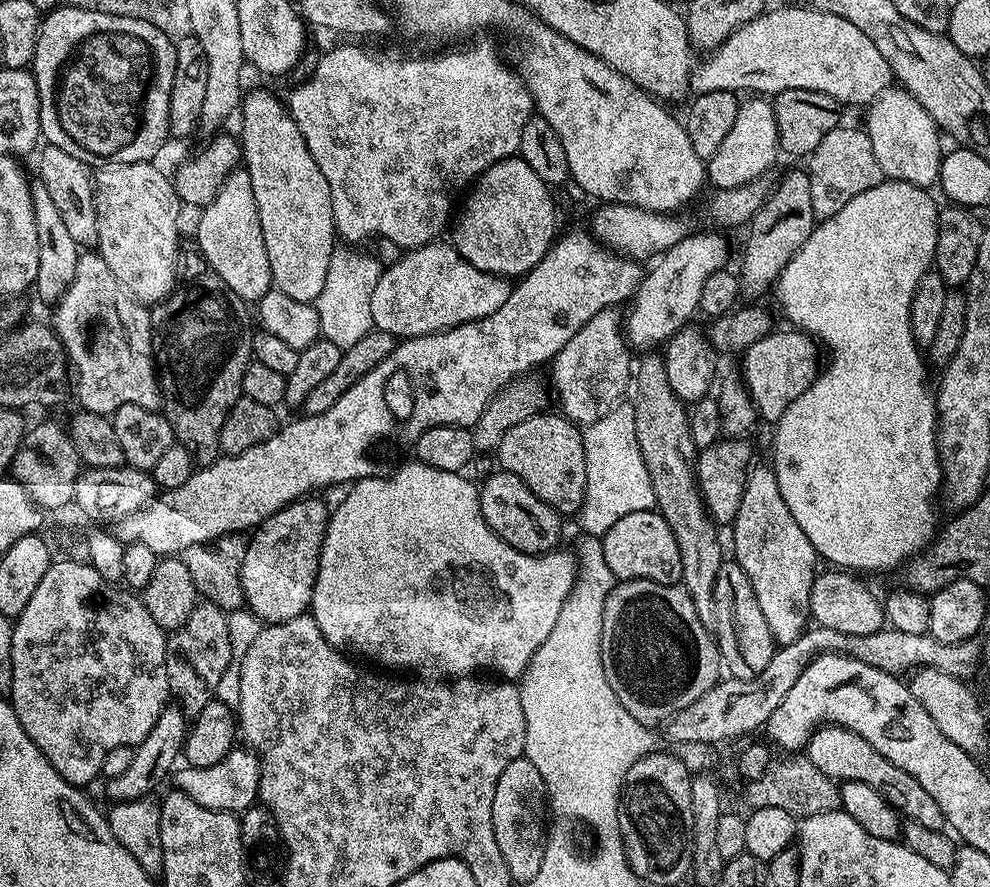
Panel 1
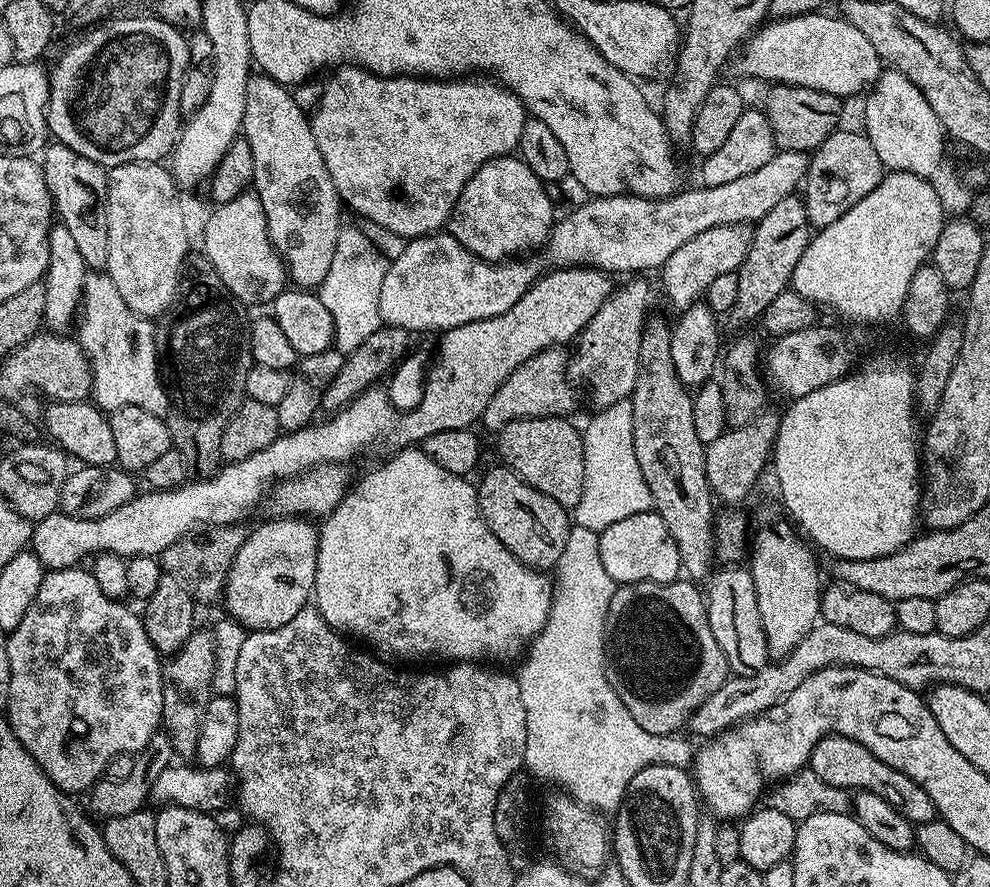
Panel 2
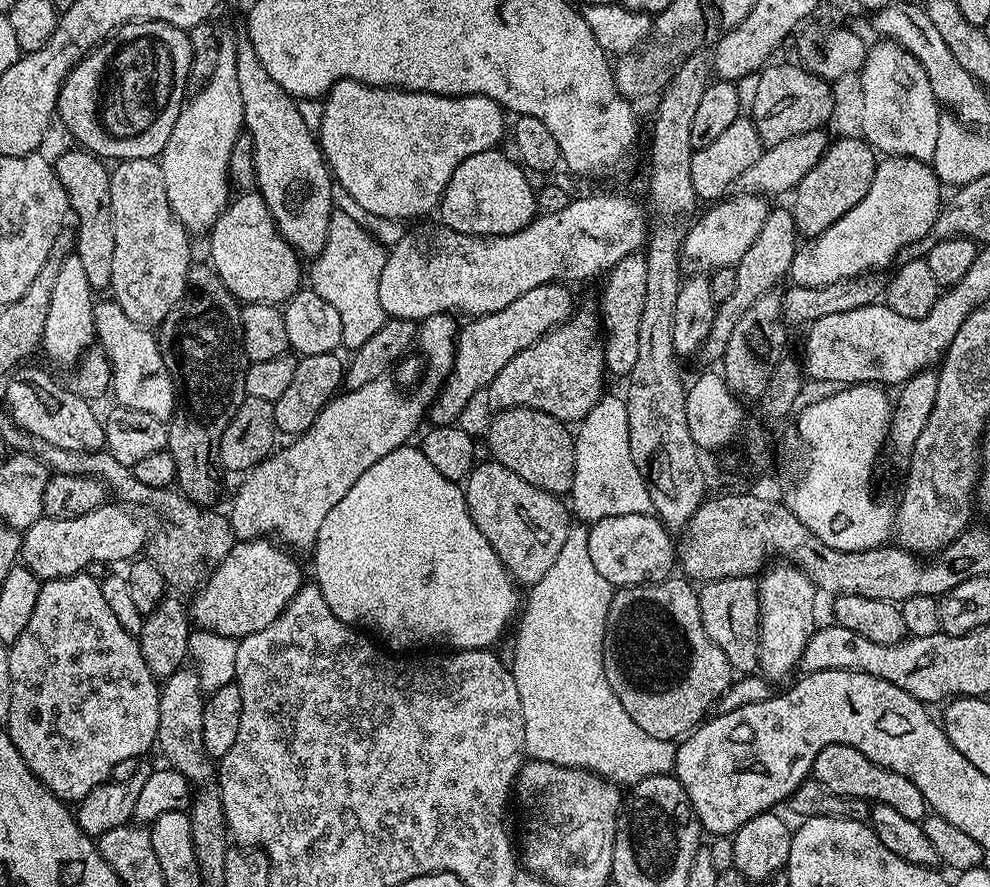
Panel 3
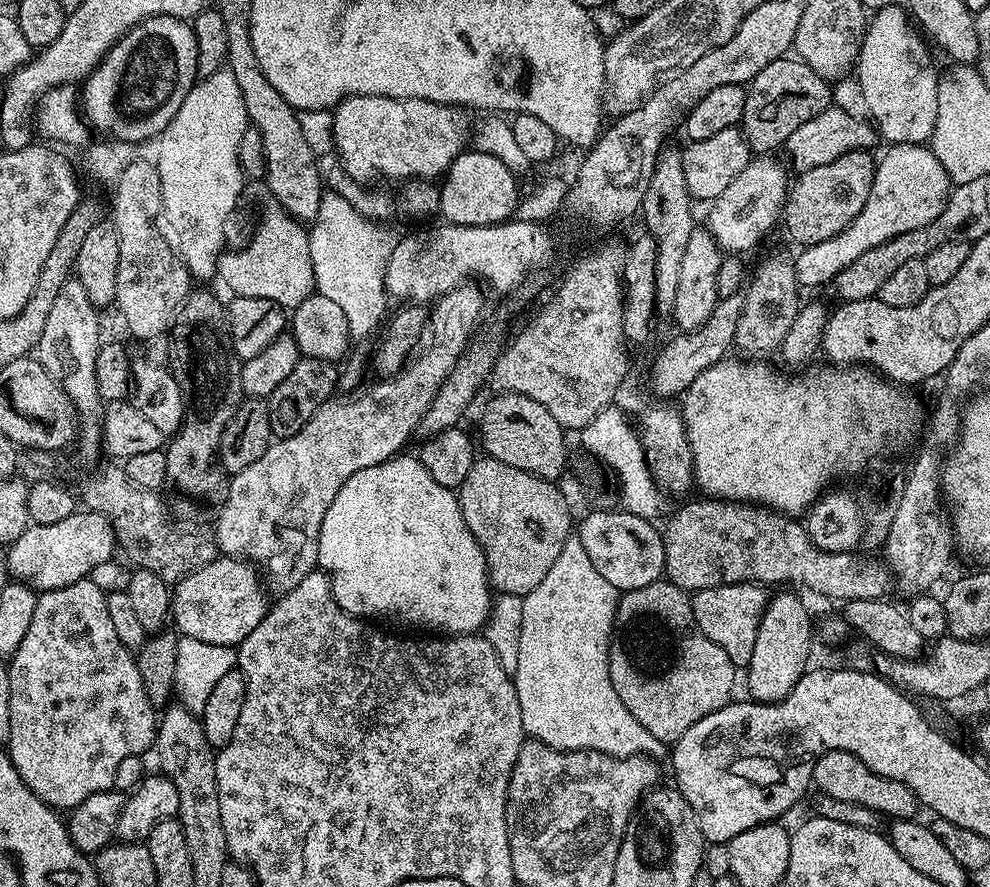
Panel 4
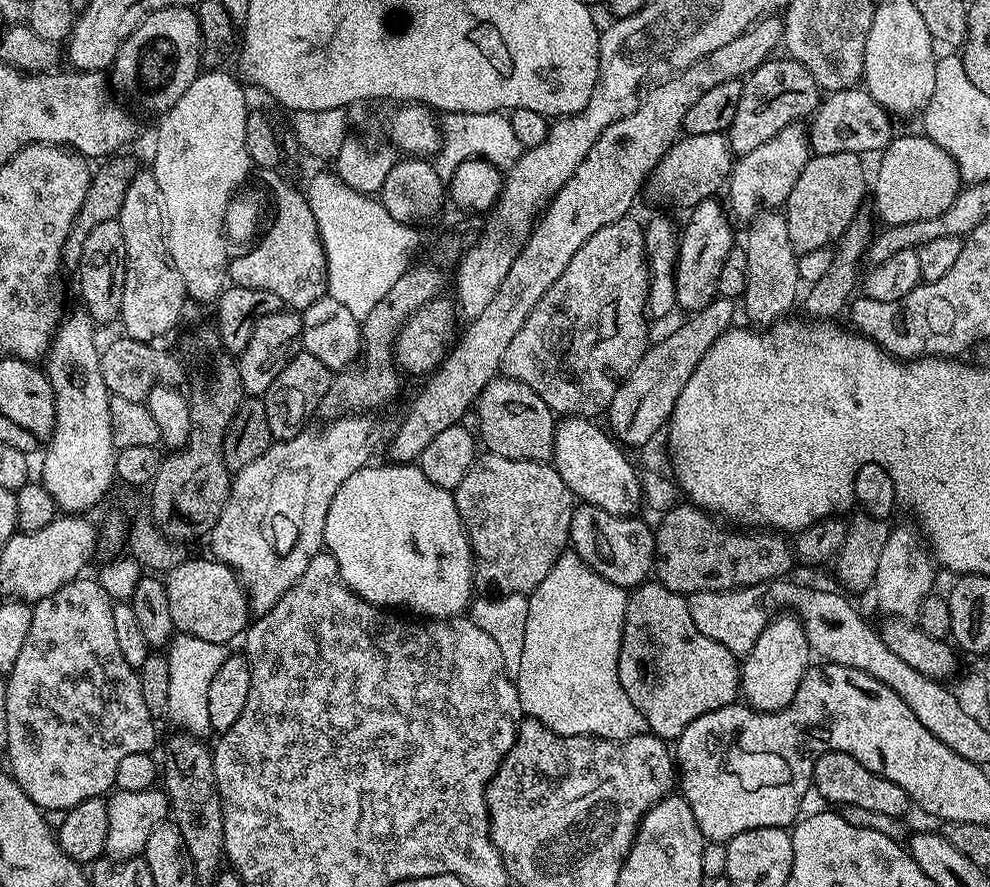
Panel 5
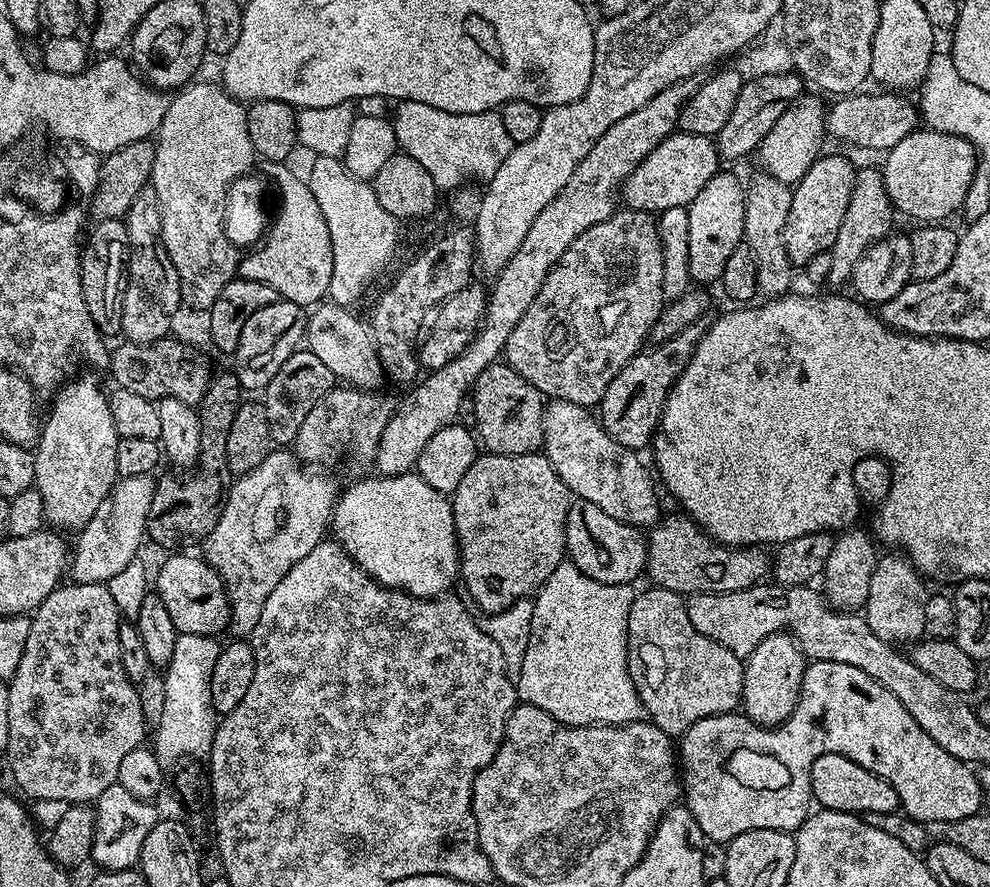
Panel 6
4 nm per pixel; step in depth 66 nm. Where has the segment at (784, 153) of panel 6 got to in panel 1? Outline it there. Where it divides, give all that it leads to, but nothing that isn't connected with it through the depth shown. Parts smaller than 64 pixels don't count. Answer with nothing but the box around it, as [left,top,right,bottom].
[622,233,728,350]

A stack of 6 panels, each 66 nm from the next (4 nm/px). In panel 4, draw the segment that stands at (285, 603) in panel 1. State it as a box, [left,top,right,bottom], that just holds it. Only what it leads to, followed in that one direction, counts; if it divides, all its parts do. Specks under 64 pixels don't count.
[170,554,270,646]

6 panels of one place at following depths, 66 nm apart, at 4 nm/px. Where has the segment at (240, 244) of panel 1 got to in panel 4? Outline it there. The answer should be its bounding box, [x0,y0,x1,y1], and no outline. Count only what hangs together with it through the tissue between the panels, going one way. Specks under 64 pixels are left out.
[216,200,316,310]

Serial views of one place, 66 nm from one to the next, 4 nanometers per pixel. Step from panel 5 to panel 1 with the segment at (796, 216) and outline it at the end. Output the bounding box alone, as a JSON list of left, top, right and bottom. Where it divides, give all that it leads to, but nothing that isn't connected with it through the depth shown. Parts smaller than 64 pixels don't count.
[806,126,885,220]

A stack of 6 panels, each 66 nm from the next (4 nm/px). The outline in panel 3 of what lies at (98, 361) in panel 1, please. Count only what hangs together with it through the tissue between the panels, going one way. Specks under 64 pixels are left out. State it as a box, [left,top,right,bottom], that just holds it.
[94,298,176,422]

